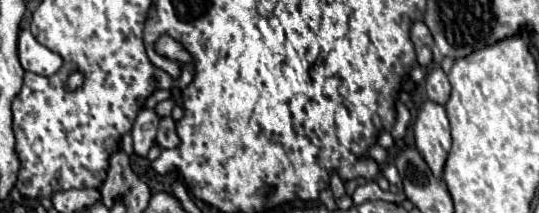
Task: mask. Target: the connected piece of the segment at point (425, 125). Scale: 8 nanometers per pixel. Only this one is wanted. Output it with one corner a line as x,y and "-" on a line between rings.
425,101
417,113
413,131
417,149
437,181
441,181
441,171
451,147
451,131
445,109
433,101

